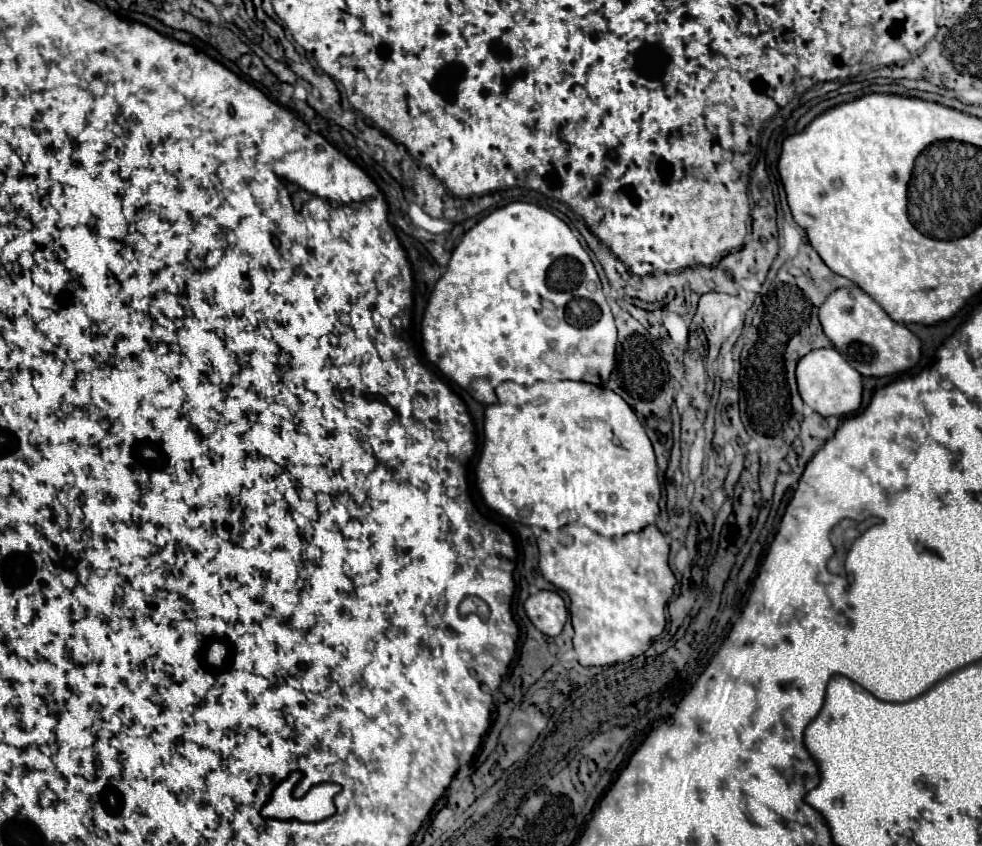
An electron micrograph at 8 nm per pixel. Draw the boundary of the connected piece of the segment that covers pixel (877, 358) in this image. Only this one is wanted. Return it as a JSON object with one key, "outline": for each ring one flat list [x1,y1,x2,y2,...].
{"outline":[[859,287,837,289,819,309,819,321,833,347,845,361,863,377,883,377,911,371,921,357,919,339,903,325,889,319,889,315]]}

